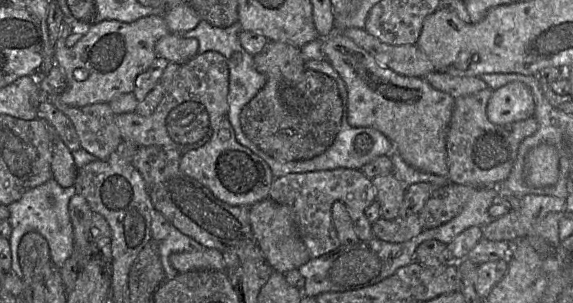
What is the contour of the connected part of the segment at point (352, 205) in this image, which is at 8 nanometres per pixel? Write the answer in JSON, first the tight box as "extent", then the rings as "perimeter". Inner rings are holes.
{"extent":[269,168,376,259],"perimeter":[[[338,168],[288,174],[275,178],[269,190],[269,198],[288,206],[293,211],[299,236],[306,245],[311,259],[332,252],[341,246],[332,218],[332,208],[336,202],[344,204],[347,208],[360,241],[375,238],[372,224],[367,220],[365,212],[376,201],[376,190],[362,170]]]}

